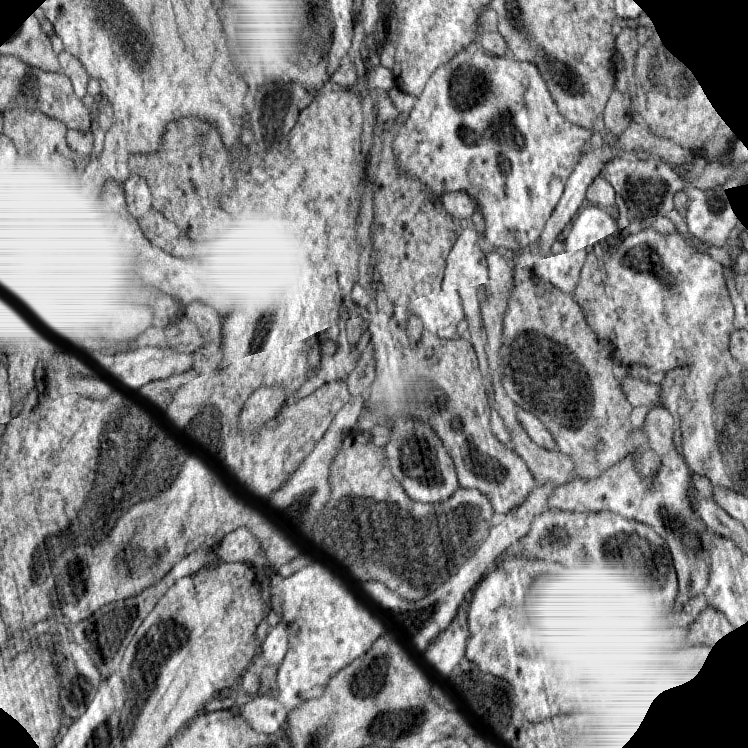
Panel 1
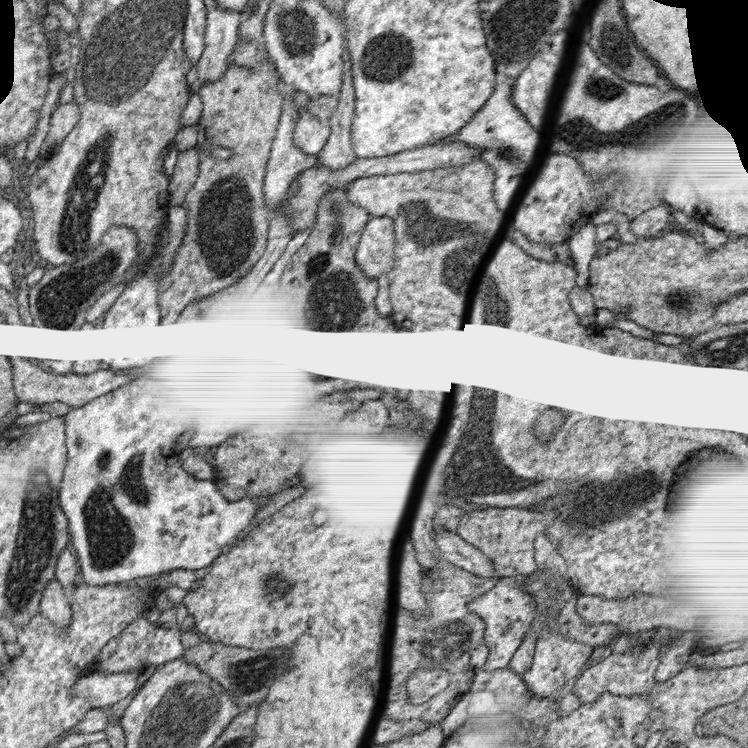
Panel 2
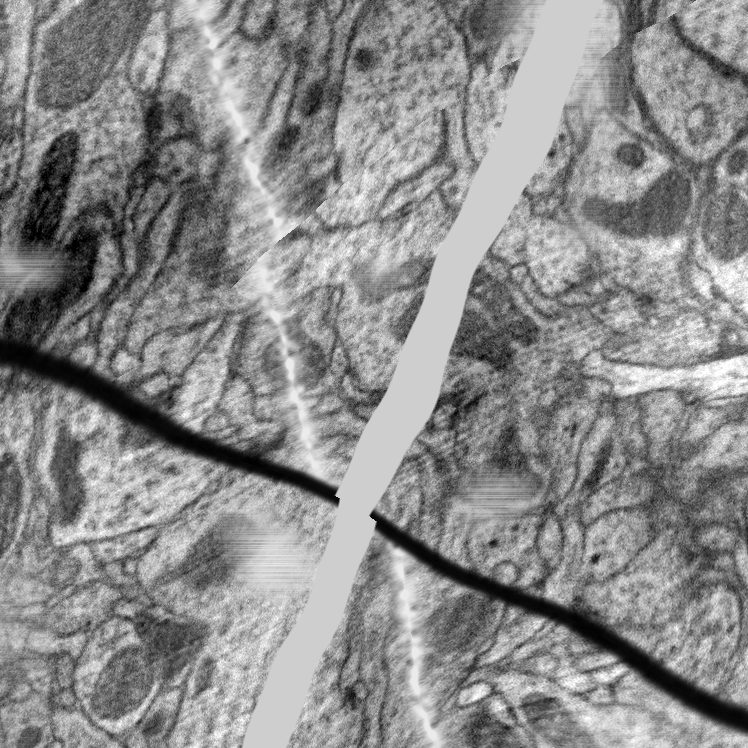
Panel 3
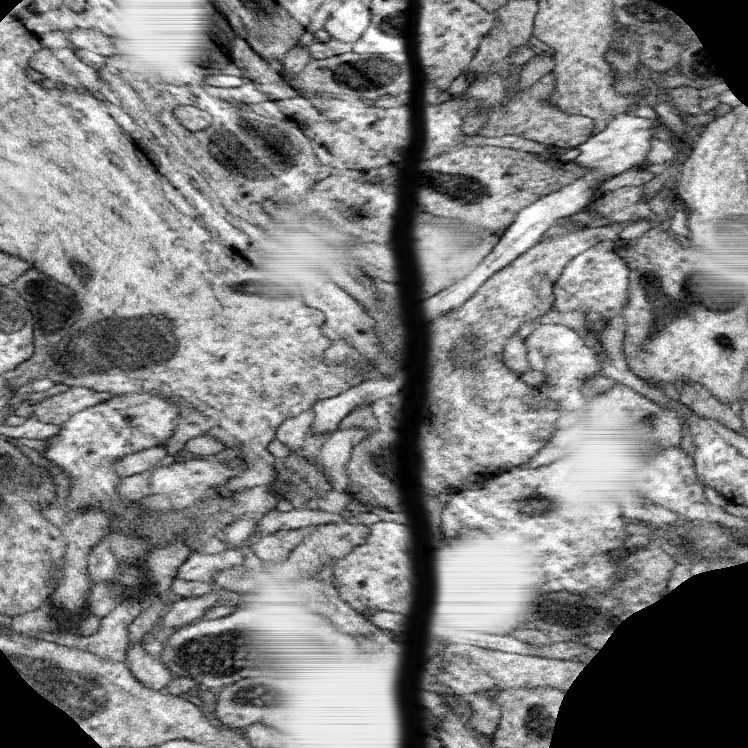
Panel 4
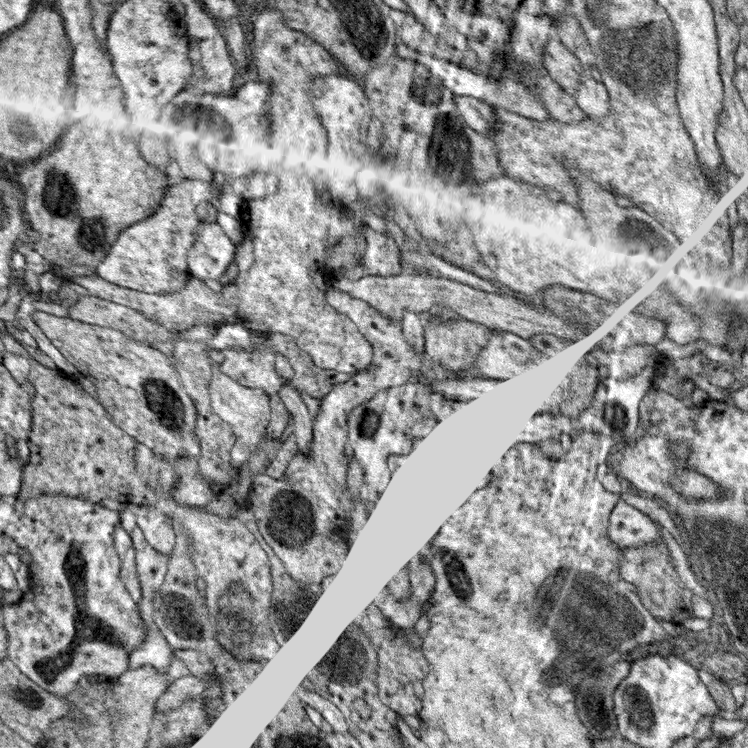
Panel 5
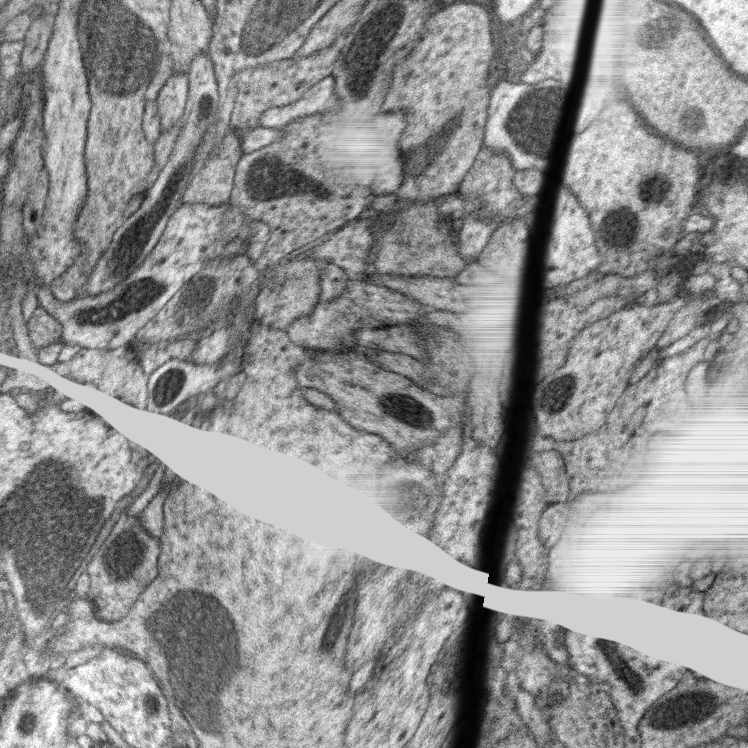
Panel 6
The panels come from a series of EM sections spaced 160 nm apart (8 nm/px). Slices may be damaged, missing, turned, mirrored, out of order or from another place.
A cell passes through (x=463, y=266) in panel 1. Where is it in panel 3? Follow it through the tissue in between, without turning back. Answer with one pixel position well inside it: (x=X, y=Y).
(x=185, y=407)

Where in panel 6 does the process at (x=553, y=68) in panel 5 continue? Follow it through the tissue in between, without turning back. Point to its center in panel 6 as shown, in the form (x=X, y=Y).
(x=170, y=104)

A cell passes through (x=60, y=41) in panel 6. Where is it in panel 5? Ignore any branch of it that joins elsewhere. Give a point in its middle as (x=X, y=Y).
(x=701, y=93)

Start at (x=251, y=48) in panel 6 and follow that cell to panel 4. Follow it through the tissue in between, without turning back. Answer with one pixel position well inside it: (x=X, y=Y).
(x=534, y=733)

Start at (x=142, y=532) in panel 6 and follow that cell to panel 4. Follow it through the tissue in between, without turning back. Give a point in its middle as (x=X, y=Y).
(x=58, y=407)

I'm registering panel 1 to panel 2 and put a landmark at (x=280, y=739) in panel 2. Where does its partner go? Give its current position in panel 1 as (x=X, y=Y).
(x=220, y=51)

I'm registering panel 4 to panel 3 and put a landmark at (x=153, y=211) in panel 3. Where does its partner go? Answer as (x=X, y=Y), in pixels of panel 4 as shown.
(x=373, y=626)

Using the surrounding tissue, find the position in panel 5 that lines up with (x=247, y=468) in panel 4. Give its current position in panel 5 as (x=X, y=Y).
(x=585, y=436)

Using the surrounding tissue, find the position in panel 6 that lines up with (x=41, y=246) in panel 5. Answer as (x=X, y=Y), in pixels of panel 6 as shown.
(x=677, y=222)

